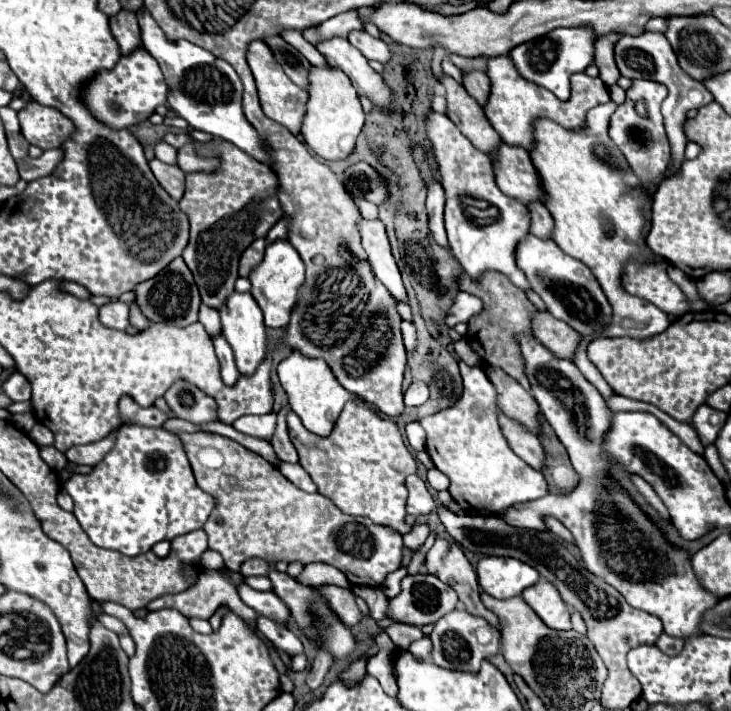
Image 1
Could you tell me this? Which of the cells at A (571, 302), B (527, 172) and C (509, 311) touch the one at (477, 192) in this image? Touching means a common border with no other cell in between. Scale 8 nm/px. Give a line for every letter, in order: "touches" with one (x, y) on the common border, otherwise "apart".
A: touches (516, 247)
B: touches (500, 188)
C: touches (498, 272)

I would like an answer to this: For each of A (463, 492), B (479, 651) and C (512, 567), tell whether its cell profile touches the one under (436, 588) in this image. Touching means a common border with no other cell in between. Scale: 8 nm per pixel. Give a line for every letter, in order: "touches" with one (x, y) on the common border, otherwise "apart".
A: apart
B: touches (446, 614)
C: apart

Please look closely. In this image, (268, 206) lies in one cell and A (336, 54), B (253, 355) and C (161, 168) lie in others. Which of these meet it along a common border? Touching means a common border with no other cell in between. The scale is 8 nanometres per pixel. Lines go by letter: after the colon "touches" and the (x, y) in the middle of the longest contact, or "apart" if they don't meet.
A: apart
B: touches (226, 299)
C: touches (183, 187)

